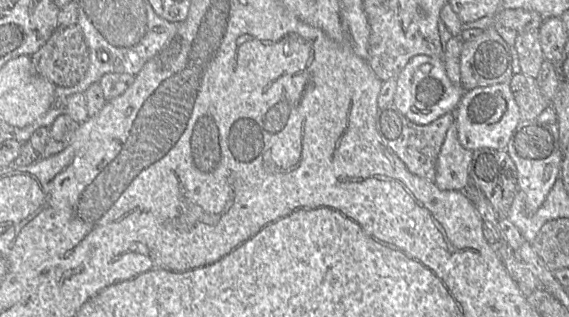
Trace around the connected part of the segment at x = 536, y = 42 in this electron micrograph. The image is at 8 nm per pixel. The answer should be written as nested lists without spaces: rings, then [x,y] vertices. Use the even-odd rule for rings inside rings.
[[[538,32],[517,34],[514,47],[518,53],[521,74],[536,79],[545,61]]]

